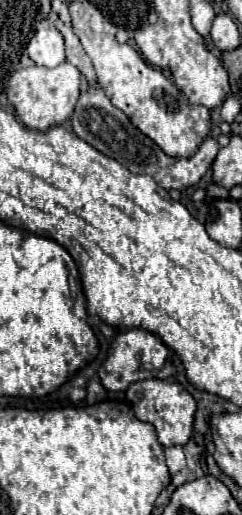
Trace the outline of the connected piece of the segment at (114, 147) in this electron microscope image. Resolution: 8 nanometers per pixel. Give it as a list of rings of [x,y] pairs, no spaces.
[[[99,84],[89,86],[81,94],[81,98],[75,106],[75,112],[71,116],[71,126],[73,126],[73,132],[81,140],[85,140],[87,144],[91,144],[99,152],[103,152],[105,156],[117,160],[119,164],[123,164],[133,174],[149,174],[165,190],[169,190],[169,188],[185,190],[187,186],[197,184],[205,176],[207,168],[211,168],[211,164],[217,156],[217,150],[219,150],[219,144],[211,136],[207,136],[193,156],[189,156],[189,158],[167,156],[153,140],[149,140],[145,134],[141,134],[121,110],[117,110],[109,102],[109,98],[103,94]]]

